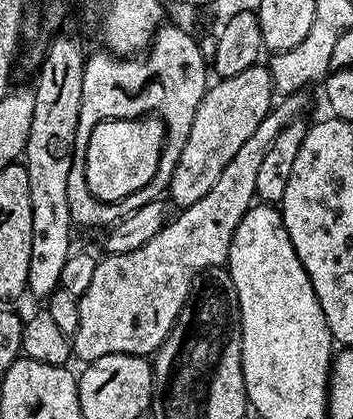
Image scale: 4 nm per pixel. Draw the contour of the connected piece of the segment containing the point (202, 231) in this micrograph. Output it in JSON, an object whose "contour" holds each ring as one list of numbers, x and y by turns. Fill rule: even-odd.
{"contour":[[305,92,284,95,284,97,270,109,268,116,263,120,263,124,259,124,259,128,255,128,255,132,251,132,251,137,239,147,239,152,235,152,235,156,231,156,231,164,227,164,223,168,223,172,219,172,219,180,215,184,215,188,211,188,211,192,207,192,207,196,203,196,203,200,195,200,195,204,184,207,184,209,178,213,181,214,178,218,176,215,172,220,166,222,163,229,158,232,157,235,151,240,147,240,147,244,143,244,143,248,135,248,135,252,110,254,102,257,100,261,98,261,97,267,95,268,95,277,91,280,90,287,87,288,85,294,82,294,81,297,77,299,77,303,79,304,79,328,71,336,74,355,76,355,78,359,81,357,83,360,82,363,88,364,99,360,99,356,111,356,112,354,140,354,142,356,152,356,156,354,157,350,163,344,163,340,167,340,167,336,171,332,171,328,175,324,175,320,179,316,183,304,187,300,189,289,195,280,195,276,201,273,202,270,210,270,213,266,224,267,226,263,228,263,231,236,235,236,235,228,239,228,239,220,243,220,243,216,249,211,249,207,254,205,255,199,257,198,255,180,259,173,259,164,263,164,263,156,267,156,267,148,271,148,272,142,275,141,275,136,279,136,279,132,283,132,283,128,287,124,296,122,302,117,301,113,304,112,305,105,309,102,309,96,310,95]]}

